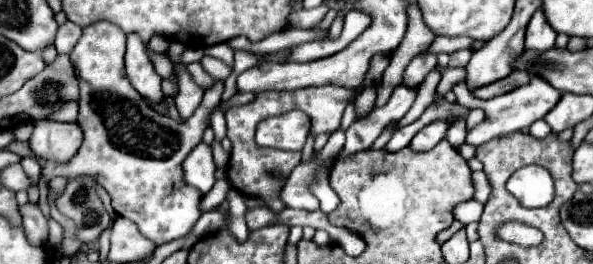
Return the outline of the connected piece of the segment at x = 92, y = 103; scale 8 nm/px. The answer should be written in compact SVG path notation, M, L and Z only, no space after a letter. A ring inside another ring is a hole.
M95 22L87 28L83 28L83 36L79 38L77 46L71 52L71 62L75 64L75 72L79 78L79 124L83 128L85 140L79 148L79 152L61 164L53 164L53 160L45 162L45 176L51 180L55 176L63 176L69 180L75 180L79 176L95 178L99 186L103 186L111 196L113 210L129 218L137 224L139 232L149 238L153 244L165 244L175 238L181 238L191 232L197 218L201 216L201 198L203 194L183 180L183 160L187 154L195 148L195 144L201 142L203 130L207 126L207 116L211 110L221 102L221 94L224 91L223 81L216 81L212 88L205 91L199 108L187 122L175 122L165 114L155 112L147 100L129 84L125 76L123 66L123 54L125 54L125 34L119 30L119 26L111 22Z

